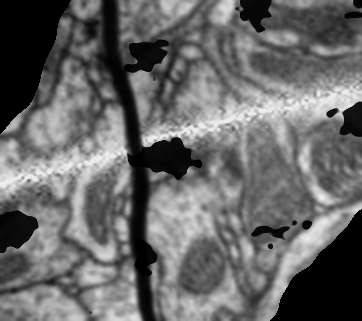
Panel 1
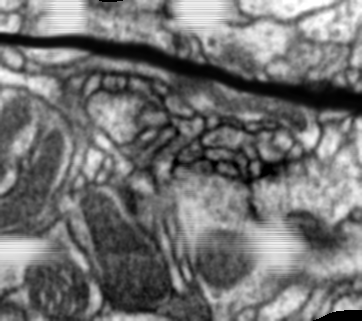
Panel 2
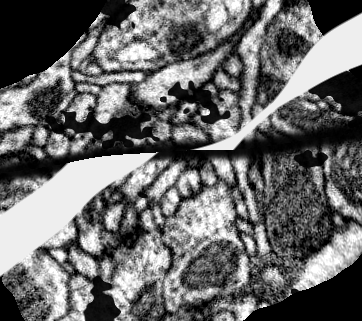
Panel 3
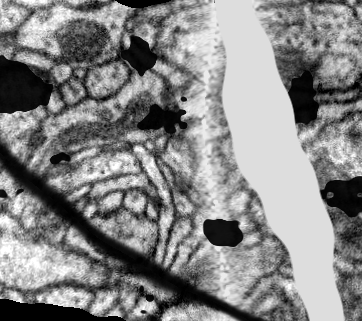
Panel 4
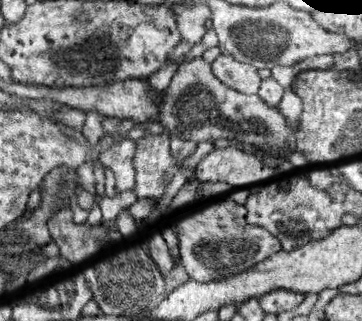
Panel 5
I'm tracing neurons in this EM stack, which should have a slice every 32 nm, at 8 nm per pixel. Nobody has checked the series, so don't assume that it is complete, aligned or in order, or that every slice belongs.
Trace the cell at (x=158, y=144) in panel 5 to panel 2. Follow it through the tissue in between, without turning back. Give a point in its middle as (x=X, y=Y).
(x=155, y=118)

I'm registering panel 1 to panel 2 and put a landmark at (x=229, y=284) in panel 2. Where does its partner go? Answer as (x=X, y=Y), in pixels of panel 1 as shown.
(x=212, y=292)

